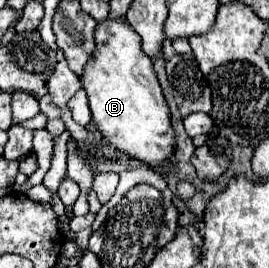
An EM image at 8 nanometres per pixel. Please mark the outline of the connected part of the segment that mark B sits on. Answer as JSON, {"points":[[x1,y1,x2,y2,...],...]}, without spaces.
{"points":[[106,18,96,26,96,54,94,60,86,66,82,86,88,94,90,110,92,110,92,122,96,124,98,132,104,140,108,140,116,150,144,162,150,170,166,176,170,170,170,162,176,152,176,132,170,120,170,108,164,100,160,82,156,78,152,58,144,54,140,46,140,36,134,32,134,28,126,20,110,20]]}

